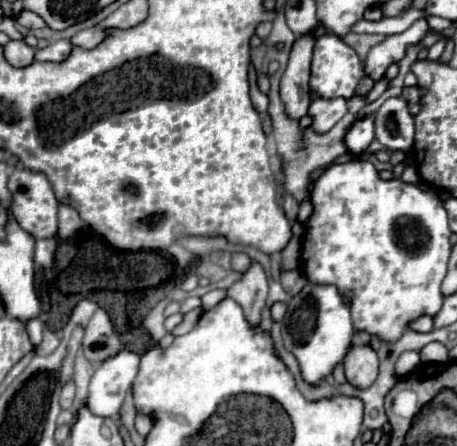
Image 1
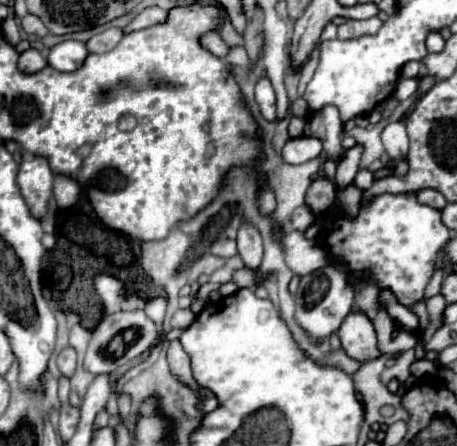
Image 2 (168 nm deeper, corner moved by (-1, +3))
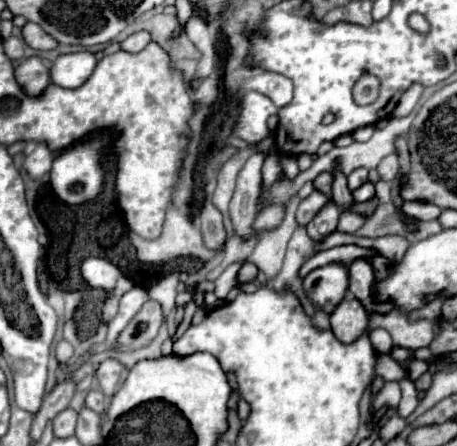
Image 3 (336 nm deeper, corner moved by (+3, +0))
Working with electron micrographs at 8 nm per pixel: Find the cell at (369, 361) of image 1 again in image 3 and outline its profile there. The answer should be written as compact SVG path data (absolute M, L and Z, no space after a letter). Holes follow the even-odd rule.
M342 299L330 313L332 333L342 343L356 341L368 329L368 313L358 299Z

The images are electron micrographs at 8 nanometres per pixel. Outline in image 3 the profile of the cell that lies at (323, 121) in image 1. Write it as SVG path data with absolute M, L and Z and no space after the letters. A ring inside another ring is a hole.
M334 171L334 187L332 187L332 199L338 207L342 209L350 209L354 205L354 199L352 199L352 193L346 185L346 175L340 173L340 171Z

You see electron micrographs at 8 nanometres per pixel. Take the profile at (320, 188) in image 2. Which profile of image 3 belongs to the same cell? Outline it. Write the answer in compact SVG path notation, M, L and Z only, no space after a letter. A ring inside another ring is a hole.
M320 173L316 179L314 179L314 187L326 195L330 195L330 189L332 189L332 181L334 181L334 175L332 173Z

